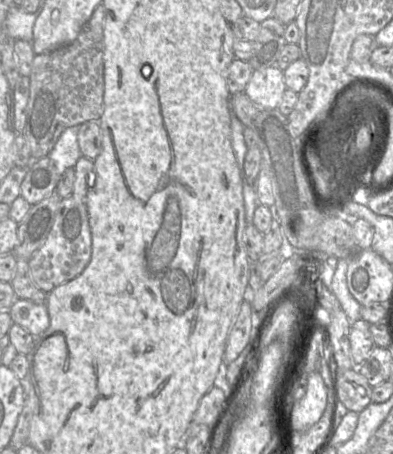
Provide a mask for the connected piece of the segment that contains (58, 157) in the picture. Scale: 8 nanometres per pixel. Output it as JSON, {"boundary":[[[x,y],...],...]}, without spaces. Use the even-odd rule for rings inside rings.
{"boundary":[[[79,126],[65,129],[47,154],[55,165],[58,180],[66,169],[75,167],[78,159],[82,156],[78,145],[78,131]]]}

